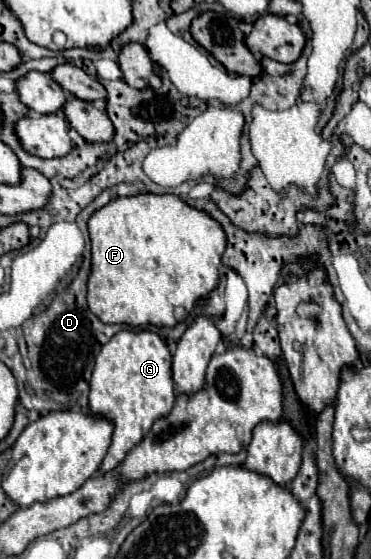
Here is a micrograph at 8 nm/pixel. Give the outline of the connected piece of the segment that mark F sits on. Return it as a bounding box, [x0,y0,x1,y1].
[88,195,226,327]

